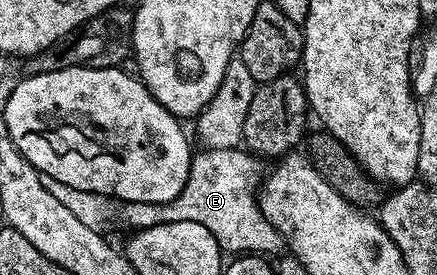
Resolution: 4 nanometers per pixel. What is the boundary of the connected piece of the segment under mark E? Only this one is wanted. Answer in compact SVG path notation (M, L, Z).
M239 147L227 150L203 149L196 152L191 158L189 179L181 195L160 205L117 201L100 193L77 191L56 181L51 181L49 188L62 205L69 207L69 211L73 211L73 215L77 215L81 223L85 223L85 227L104 235L110 234L109 231L113 228L138 231L174 221L192 221L201 223L201 227L209 227L220 249L228 254L272 255L279 248L282 250L285 242L283 236L259 210L257 190L261 185L261 173L259 177L259 169L254 160L256 158L250 152Z

